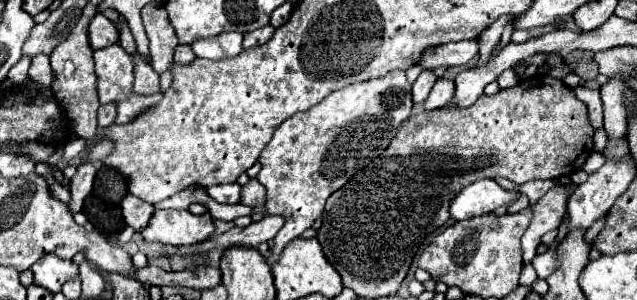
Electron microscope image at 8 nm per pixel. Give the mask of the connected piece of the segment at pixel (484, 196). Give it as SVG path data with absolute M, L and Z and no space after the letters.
M481 179L467 185L465 189L459 189L449 205L449 213L457 221L479 217L483 213L495 211L505 203L513 203L519 195L519 191L505 191L493 179Z

